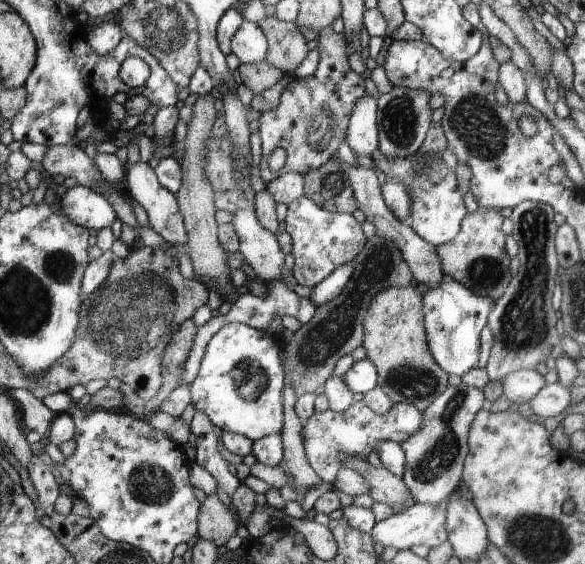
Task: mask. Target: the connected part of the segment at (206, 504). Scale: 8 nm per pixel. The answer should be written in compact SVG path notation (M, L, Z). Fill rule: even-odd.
M206 496L201 502L198 537L215 542L217 546L225 545L241 526L231 509L218 496Z

